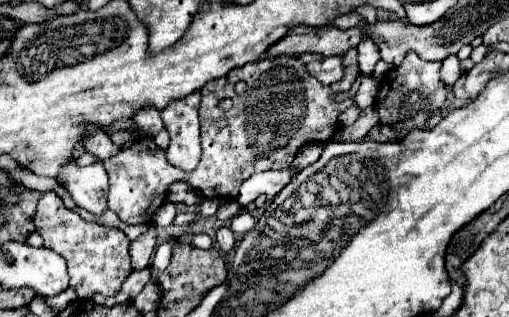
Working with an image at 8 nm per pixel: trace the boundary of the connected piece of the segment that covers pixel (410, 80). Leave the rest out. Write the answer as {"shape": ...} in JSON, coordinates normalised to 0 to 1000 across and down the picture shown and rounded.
{"shape":[[[800,164],[792,196],[764,221],[752,271],[741,297],[741,347],[749,391],[760,391],[776,410],[776,423],[800,423],[815,404],[835,404],[843,372],[859,341],[874,328],[878,284],[862,246],[866,196],[835,196],[815,164]]]}

